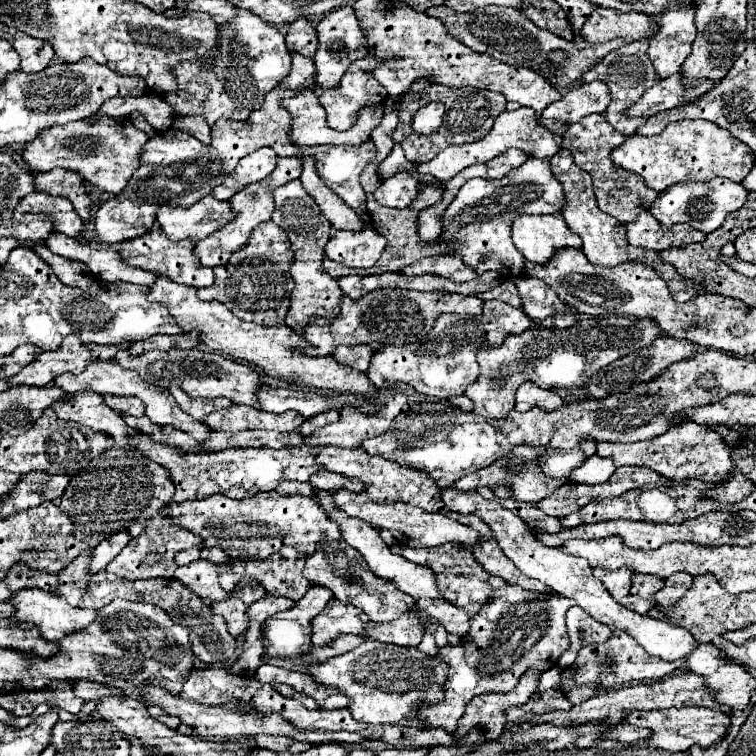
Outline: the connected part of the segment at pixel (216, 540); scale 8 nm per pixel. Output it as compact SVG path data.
M275 491L259 493L257 497L241 501L229 499L221 493L185 503L169 501L161 513L167 519L177 519L183 529L201 537L203 545L221 545L233 557L253 559L267 559L271 553L279 551L285 545L311 555L317 547L317 541L327 535L331 537L331 529L335 529L335 523L327 517L315 495L279 495Z

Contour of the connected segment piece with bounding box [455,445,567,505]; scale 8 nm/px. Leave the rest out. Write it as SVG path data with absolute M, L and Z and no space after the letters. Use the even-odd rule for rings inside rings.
M517 445L509 455L497 459L493 465L471 473L469 477L463 477L461 481L455 483L457 489L461 491L469 491L469 489L479 489L479 487L489 487L489 485L509 485L513 495L517 497L517 501L525 501L525 503L537 503L543 501L545 497L549 497L549 493L553 493L557 487L561 487L563 483L567 483L567 479L547 479L541 473L541 467L537 463L537 455L549 451L549 447L529 447L529 445Z

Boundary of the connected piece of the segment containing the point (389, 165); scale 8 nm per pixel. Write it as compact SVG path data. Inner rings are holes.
M399 143L393 147L391 155L379 165L379 175L381 175L383 179L387 179L387 177L391 177L397 169L411 169L411 171L415 173L415 165L405 159L403 149L401 149Z

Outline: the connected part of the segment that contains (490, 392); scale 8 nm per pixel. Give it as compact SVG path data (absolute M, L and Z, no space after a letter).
M591 317L579 319L577 325L563 331L533 323L533 329L527 329L519 335L509 335L499 347L491 345L489 349L477 351L481 377L477 377L477 381L465 389L465 395L475 405L473 413L501 419L513 411L515 391L521 383L533 381L541 389L581 389L581 385L601 367L613 363L619 357L635 353L637 349L643 349L661 335L661 329L651 319Z

